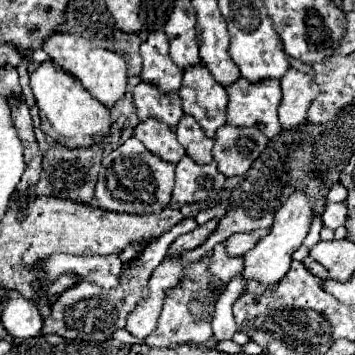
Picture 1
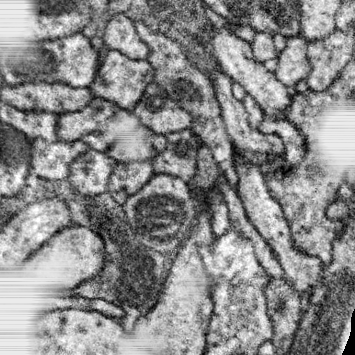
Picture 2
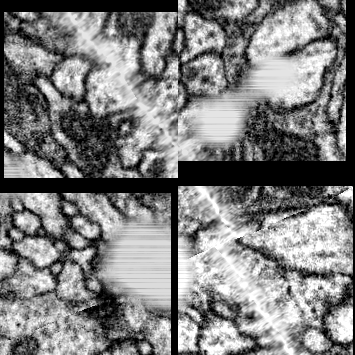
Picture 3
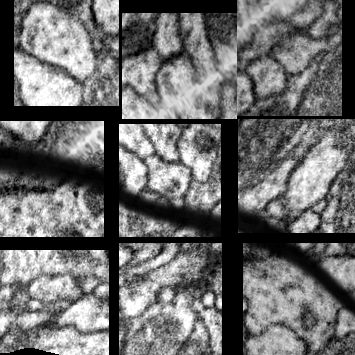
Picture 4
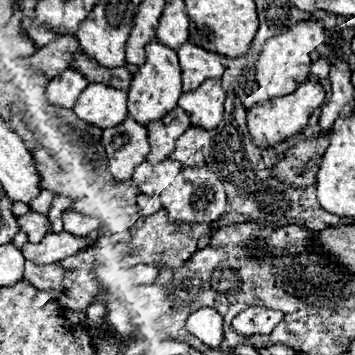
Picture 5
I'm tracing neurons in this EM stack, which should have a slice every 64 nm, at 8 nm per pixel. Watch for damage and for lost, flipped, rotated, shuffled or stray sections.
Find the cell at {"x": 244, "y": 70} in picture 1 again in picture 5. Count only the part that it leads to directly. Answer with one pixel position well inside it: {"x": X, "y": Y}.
{"x": 102, "y": 38}

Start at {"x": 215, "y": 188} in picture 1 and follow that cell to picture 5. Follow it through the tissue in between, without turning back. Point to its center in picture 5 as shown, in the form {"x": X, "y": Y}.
{"x": 157, "y": 182}

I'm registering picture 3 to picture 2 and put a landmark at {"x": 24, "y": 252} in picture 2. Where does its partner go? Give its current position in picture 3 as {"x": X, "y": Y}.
{"x": 301, "y": 41}

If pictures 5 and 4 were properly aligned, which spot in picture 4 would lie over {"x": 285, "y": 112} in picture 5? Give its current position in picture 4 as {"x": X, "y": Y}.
{"x": 41, "y": 77}

